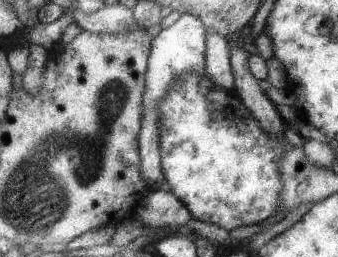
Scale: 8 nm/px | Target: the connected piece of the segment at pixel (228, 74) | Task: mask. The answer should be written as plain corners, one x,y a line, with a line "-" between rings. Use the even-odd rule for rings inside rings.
207,33
206,44
206,70
207,74
218,84
224,86
226,90
235,90
234,69
230,54
228,38
220,34

